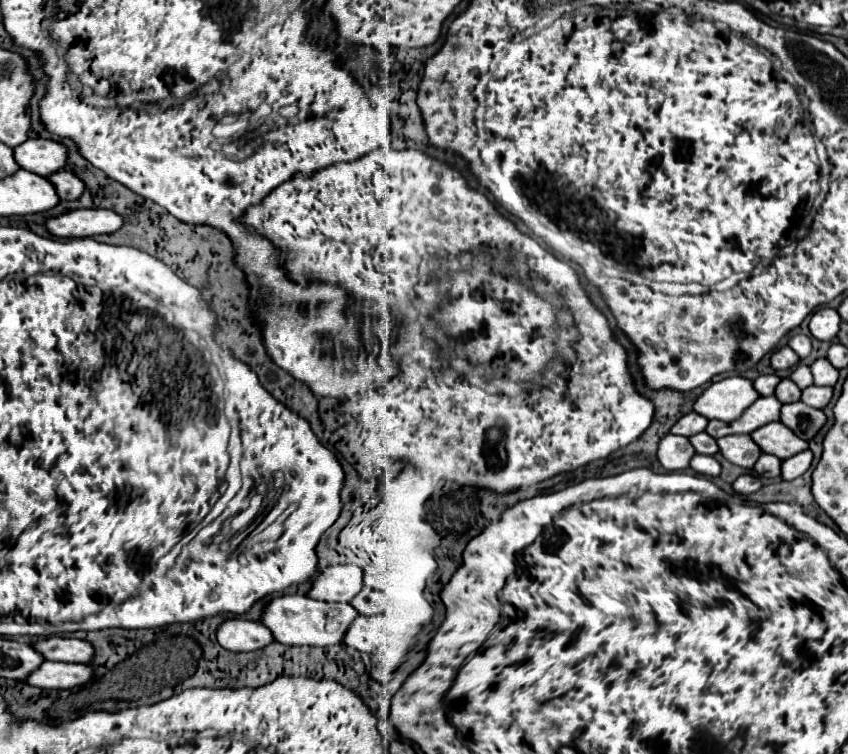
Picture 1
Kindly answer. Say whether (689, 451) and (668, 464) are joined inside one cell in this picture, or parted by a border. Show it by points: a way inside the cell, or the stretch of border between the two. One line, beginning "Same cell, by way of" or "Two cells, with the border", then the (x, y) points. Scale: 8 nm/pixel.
Same cell, by way of (679, 460)

